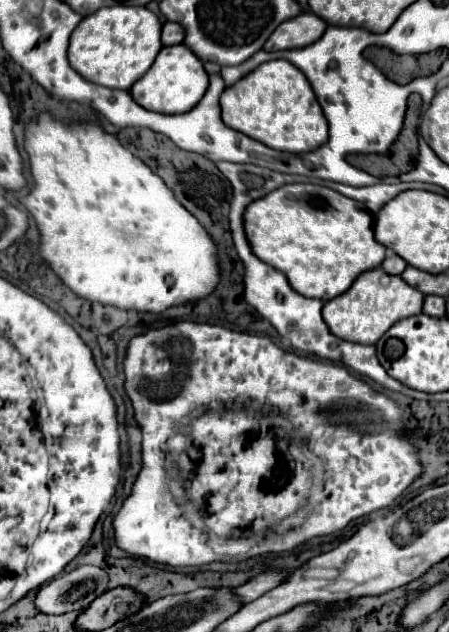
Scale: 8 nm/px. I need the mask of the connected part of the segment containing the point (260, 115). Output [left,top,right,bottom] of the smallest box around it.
[220,59,328,153]

